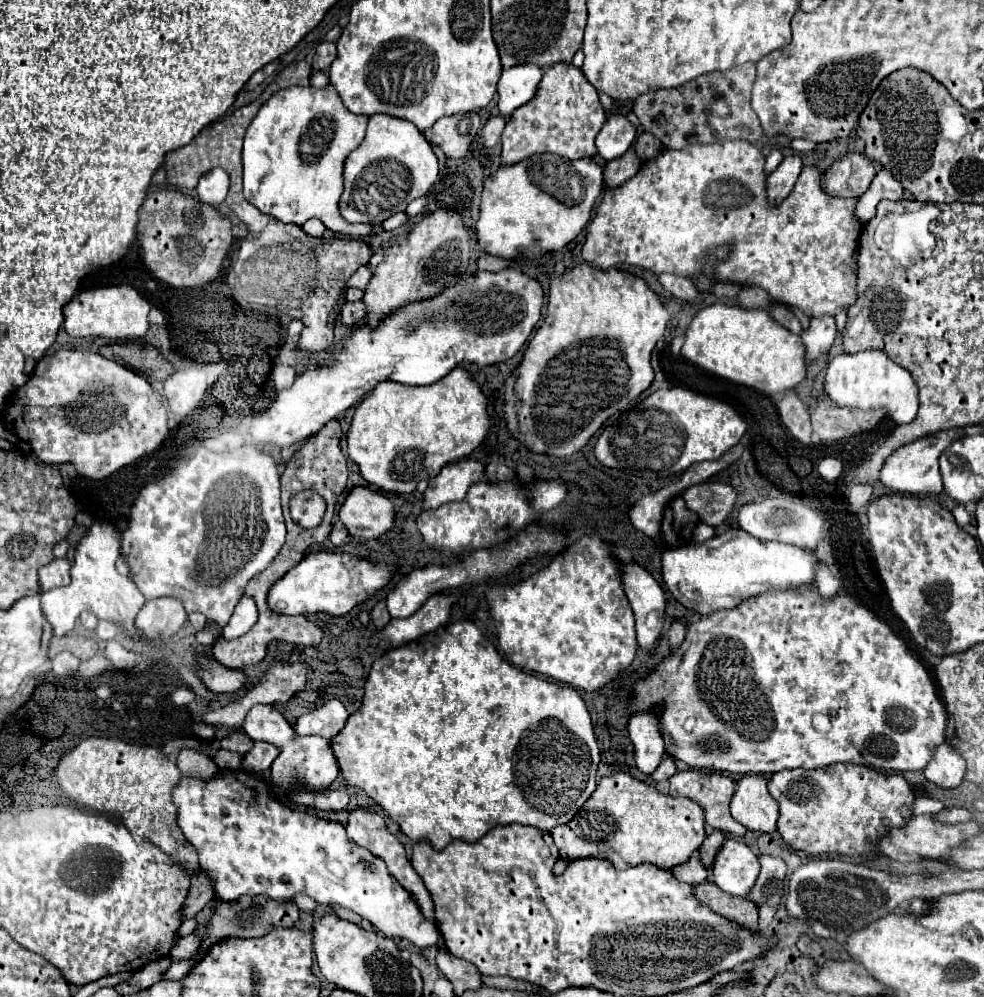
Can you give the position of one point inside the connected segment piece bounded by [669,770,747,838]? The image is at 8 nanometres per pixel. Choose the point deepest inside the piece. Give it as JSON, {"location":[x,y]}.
{"location":[713,791]}

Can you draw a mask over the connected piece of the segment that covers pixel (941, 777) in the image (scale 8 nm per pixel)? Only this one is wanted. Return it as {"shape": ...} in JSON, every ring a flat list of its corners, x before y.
{"shape":[[943,742,931,762,927,764,927,768,923,770,923,776,927,778,927,782,935,784,937,788,945,788,945,790,955,790,959,788,959,784,965,778,965,762,963,756,949,746,947,742]]}

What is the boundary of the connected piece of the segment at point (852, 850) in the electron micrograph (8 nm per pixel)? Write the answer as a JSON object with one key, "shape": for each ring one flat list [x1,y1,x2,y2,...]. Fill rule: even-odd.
{"shape":[[837,764,827,768,815,768,815,770,783,770,767,780,769,794,779,804,779,822,777,830,781,832,787,846,791,846,797,852,807,854,845,854,845,856,865,856,875,854,873,842,881,838,891,826,903,826,911,814,909,806,915,800,915,794,907,780,897,774,881,774,867,766,857,764]]}

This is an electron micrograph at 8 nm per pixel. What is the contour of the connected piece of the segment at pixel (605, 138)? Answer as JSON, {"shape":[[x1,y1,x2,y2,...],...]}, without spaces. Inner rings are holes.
{"shape":[[611,114,597,134,597,150,605,160,623,156,635,140,635,126,621,114]]}

